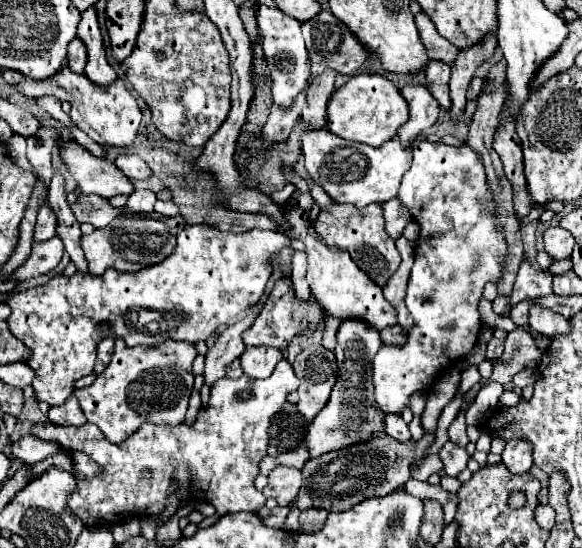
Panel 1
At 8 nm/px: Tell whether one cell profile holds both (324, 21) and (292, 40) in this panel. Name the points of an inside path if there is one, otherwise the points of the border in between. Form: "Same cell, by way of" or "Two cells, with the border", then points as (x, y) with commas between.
Two cells, with the border (301, 22), (301, 32), (303, 40), (305, 40), (309, 59), (307, 86)

